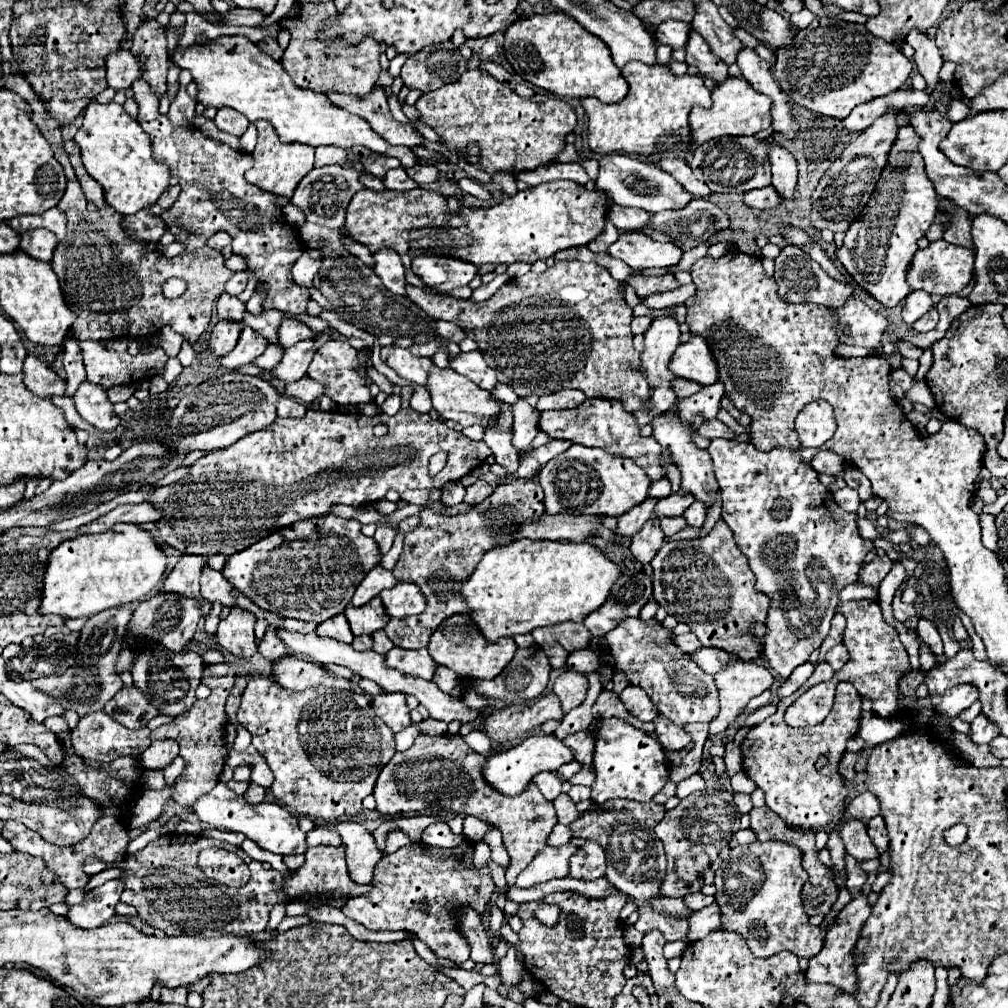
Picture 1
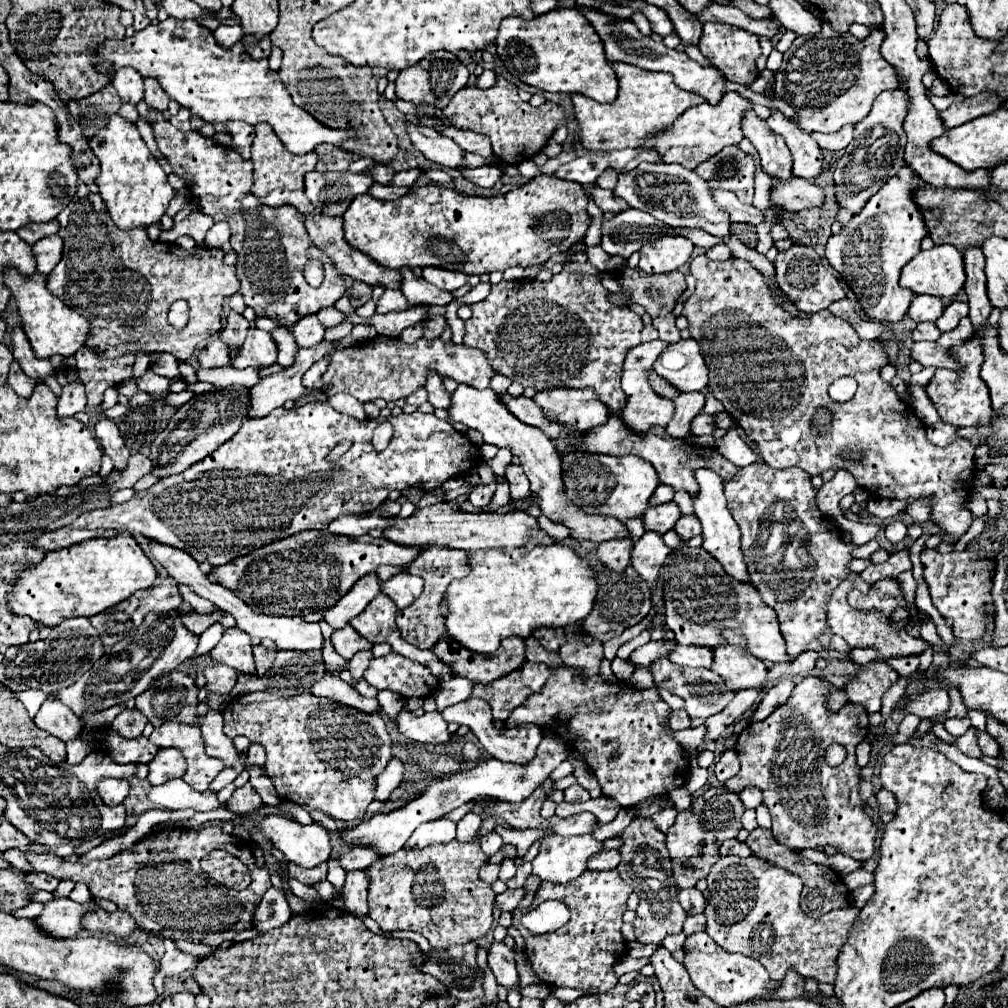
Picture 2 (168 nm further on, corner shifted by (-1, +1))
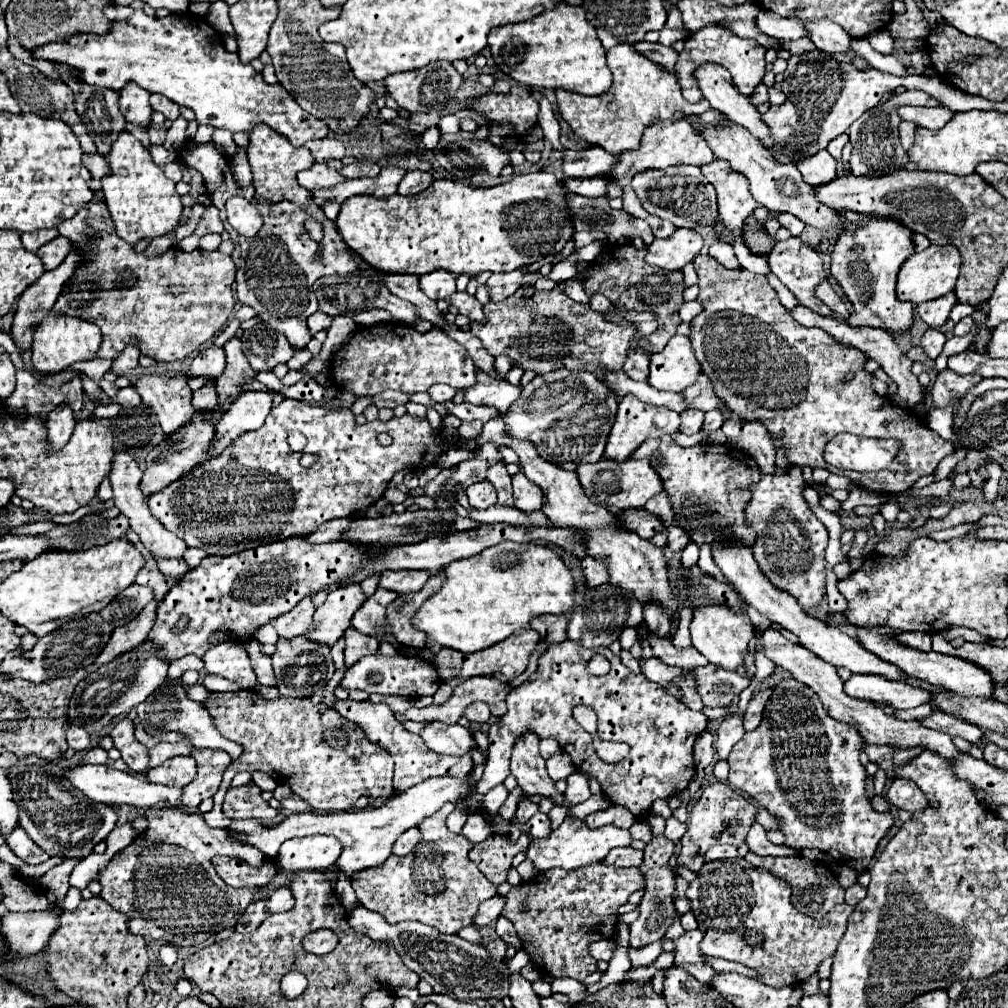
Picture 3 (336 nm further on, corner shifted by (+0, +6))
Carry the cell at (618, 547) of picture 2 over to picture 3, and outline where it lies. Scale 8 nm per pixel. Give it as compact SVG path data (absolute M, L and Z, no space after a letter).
M587 555L581 561L581 567L583 567L587 587L599 587L599 585L607 583L607 565L605 563L601 563L601 561Z

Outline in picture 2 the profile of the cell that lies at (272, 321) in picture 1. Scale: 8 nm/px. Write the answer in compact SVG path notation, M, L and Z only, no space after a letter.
M278 326L270 334L272 334L272 338L276 340L276 346L278 346L278 364L280 366L290 366L294 362L296 350L298 350L292 332L284 326Z

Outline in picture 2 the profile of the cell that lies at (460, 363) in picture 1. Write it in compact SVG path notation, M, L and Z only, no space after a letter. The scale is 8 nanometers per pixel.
M420 338L414 344L404 344L402 340L396 340L392 344L384 344L378 340L370 340L362 346L342 348L328 356L330 364L326 374L322 376L322 392L326 396L334 396L338 392L352 394L356 400L398 400L412 394L416 388L424 386L424 378L428 370L436 370L440 376L450 376L456 382L472 384L478 390L484 390L490 386L490 378L494 376L494 370L488 362L488 356L484 352L476 352L476 348L468 348L464 344L454 342L442 342L440 338L426 340Z

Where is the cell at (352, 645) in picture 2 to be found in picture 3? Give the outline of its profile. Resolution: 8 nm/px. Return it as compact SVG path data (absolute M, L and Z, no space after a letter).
M349 627L345 631L345 643L347 643L347 647L345 647L345 665L347 667L355 665L365 655L375 655L379 649L377 647L379 641L375 637L363 635L363 633L355 631L353 627Z

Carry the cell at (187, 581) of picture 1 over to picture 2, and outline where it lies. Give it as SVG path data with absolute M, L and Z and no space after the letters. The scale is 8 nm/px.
M166 578L162 584L152 586L148 590L136 592L134 594L140 600L140 608L134 612L134 626L138 626L144 616L152 610L156 612L170 612L170 610L178 610L184 604L184 598L180 596L178 584L172 578Z

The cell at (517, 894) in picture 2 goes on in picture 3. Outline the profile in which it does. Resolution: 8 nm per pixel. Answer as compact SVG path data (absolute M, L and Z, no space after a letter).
M495 895L495 897L491 897L491 899L483 901L483 905L479 905L479 911L477 911L477 915L475 915L473 923L475 923L475 925L479 925L479 927L489 925L489 923L497 921L497 917L499 917L501 909L503 909L503 897Z

